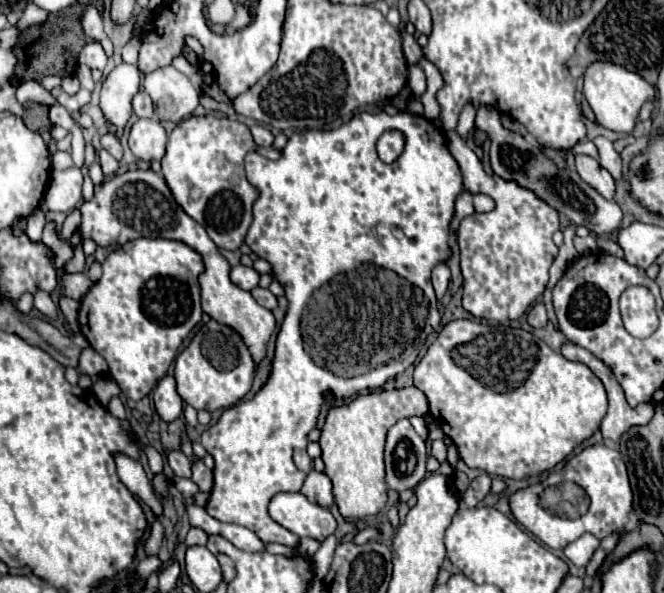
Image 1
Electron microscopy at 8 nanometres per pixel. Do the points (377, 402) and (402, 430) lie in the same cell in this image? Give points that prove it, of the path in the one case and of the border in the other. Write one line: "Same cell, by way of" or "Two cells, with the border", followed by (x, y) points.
Two cells, with the border (389, 490), (385, 481), (385, 443), (387, 433), (398, 420), (410, 419)

